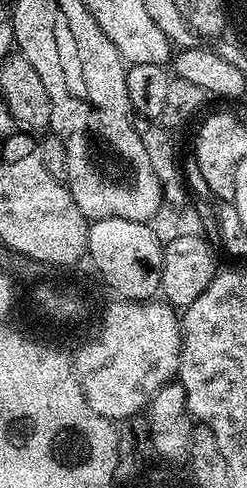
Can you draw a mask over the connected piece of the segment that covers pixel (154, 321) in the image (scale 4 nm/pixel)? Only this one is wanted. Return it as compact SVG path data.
M162 300L129 302L112 301L112 306L103 310L97 325L95 340L87 342L82 348L75 350L72 360L73 372L77 376L77 384L93 412L112 420L131 418L134 414L142 415L147 403L162 386L166 386L179 373L179 357L183 347L183 327L176 307L168 306Z

